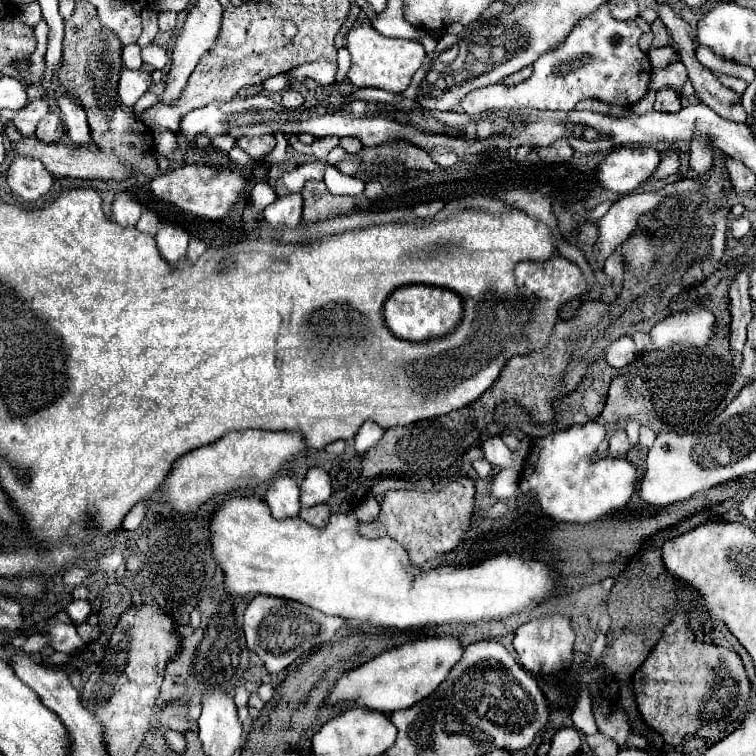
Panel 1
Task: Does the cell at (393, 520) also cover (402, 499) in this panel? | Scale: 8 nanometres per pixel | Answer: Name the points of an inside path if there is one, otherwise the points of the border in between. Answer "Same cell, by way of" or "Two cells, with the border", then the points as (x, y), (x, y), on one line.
Same cell, by way of (387, 508)

